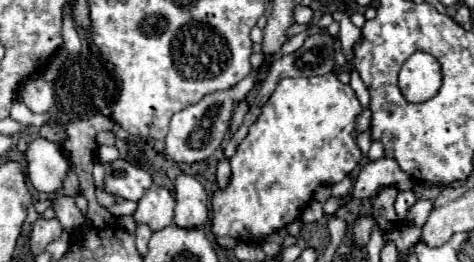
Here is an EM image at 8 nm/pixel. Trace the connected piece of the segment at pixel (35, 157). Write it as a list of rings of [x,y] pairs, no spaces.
[[[36,138],[28,146],[28,180],[40,192],[54,192],[70,172],[70,162],[60,146]]]

